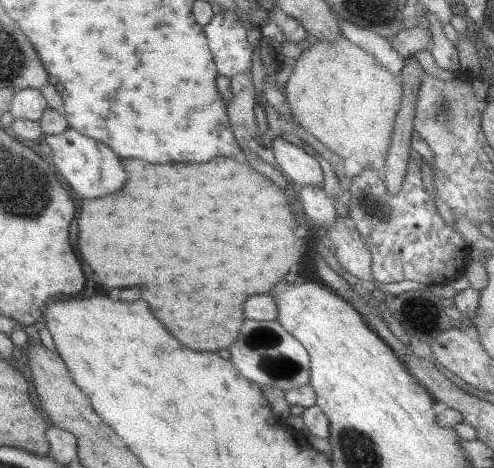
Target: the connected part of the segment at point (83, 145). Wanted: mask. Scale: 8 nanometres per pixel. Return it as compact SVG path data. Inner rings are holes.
M67 129L59 135L45 135L43 141L47 143L45 151L51 155L51 164L63 177L65 185L71 187L79 197L103 197L115 193L127 181L127 173L121 167L121 157L115 155L107 145L86 137L73 129Z

